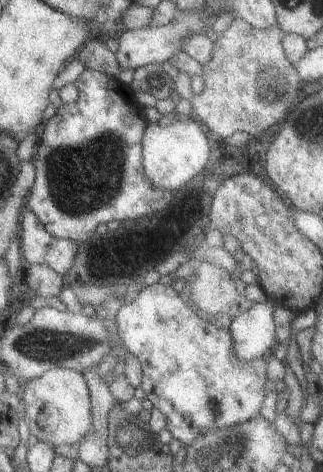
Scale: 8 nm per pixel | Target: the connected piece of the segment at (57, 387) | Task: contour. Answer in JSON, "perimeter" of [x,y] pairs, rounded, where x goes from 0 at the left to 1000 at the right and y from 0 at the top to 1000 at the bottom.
{"perimeter":[[[164,778],[80,809],[65,837],[71,888],[90,903],[93,917],[121,934],[164,945],[183,941],[245,941],[263,919],[288,907],[279,835],[257,790],[195,778]]]}

